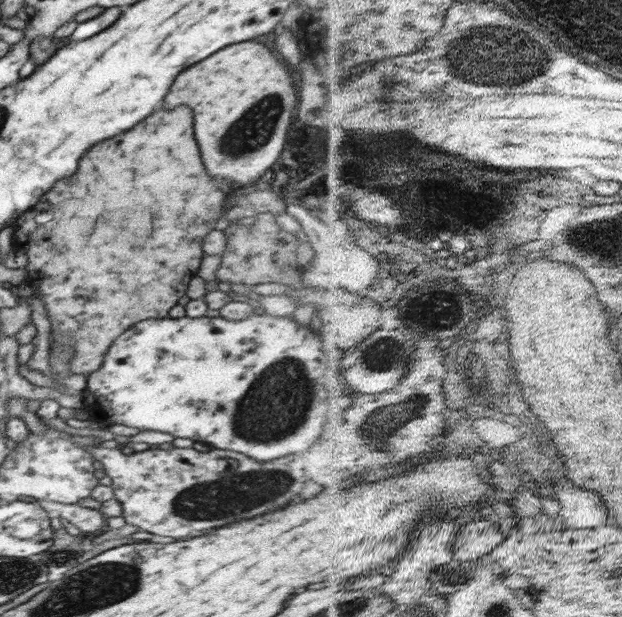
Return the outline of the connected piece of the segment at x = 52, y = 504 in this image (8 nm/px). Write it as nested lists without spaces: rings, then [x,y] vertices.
[[[42,500],[39,502],[43,509],[52,515],[57,515],[73,523],[82,533],[93,533],[99,531],[105,523],[105,517],[100,510],[81,507],[78,504],[57,503],[56,501]]]

